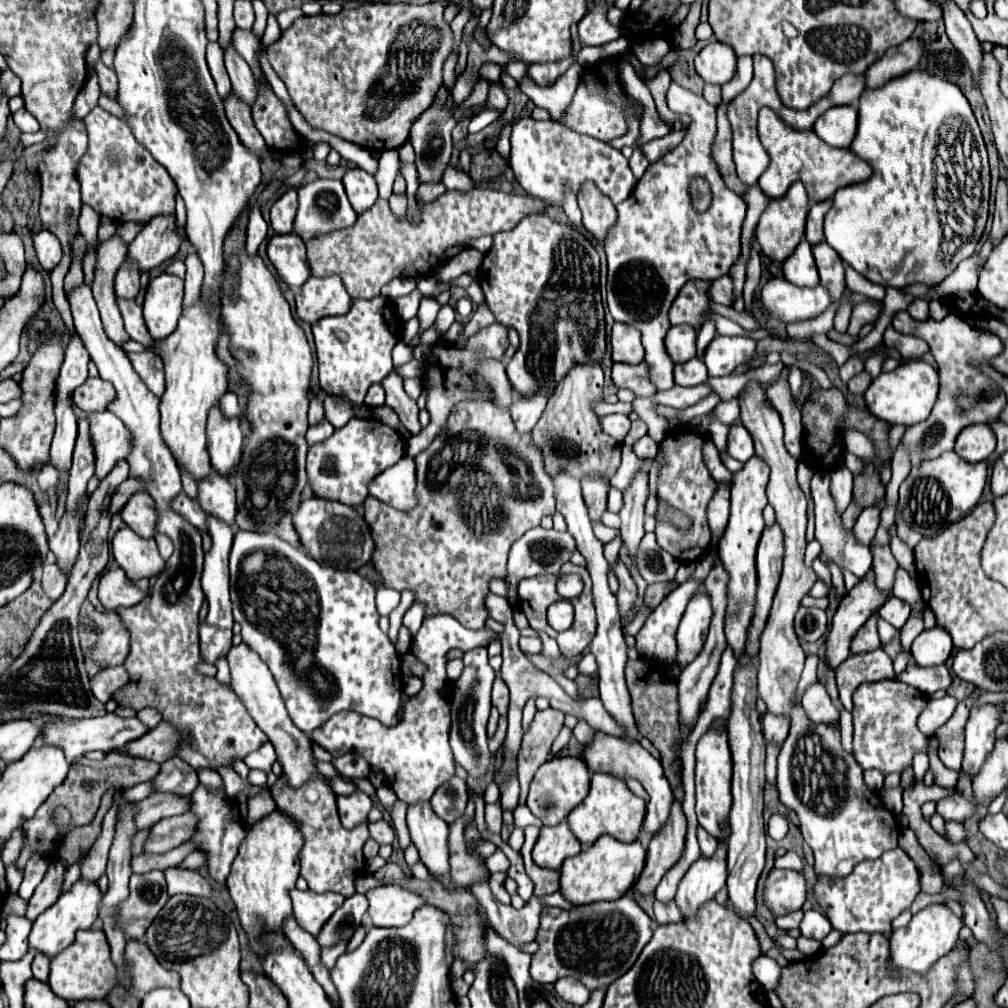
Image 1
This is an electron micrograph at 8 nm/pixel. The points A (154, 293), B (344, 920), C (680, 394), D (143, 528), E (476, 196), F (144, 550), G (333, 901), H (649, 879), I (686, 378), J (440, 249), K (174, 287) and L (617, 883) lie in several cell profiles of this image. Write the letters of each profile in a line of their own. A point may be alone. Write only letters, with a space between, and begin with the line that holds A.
A K
B
C
D
E J
F
G
H
I
L

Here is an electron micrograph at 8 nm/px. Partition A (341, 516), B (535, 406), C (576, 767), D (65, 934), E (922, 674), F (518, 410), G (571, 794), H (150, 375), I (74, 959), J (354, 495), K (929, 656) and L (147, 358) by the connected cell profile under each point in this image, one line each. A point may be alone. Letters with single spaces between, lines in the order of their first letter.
A
B F
C G
D
E
H L
I
J
K

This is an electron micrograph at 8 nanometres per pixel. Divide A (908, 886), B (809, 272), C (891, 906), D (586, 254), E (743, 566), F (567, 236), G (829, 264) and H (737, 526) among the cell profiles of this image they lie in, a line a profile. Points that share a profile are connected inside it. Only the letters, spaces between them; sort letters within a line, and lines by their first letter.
A C
B
D F
E H
G

